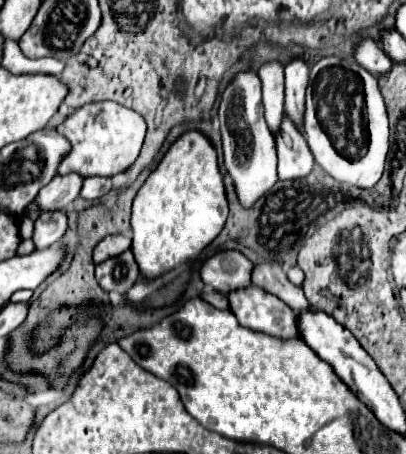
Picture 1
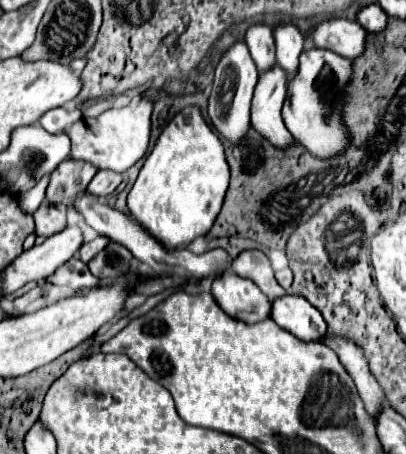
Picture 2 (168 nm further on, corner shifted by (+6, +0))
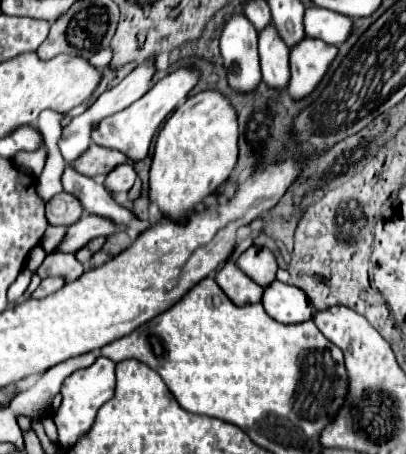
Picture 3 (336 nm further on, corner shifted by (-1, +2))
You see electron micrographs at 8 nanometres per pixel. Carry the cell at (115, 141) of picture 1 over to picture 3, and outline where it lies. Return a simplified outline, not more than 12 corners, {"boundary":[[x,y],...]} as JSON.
{"boundary":[[169,73],[91,133],[101,147],[147,157],[159,125],[201,73]]}

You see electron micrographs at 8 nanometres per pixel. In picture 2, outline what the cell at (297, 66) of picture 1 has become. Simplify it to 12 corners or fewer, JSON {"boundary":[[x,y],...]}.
{"boundary":[[294,25],[274,29],[276,61],[294,77],[304,37]]}

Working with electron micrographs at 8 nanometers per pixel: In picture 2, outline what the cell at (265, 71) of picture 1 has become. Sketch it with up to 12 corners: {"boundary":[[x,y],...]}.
{"boundary":[[254,25],[246,45],[258,73],[276,67],[274,37],[268,25]]}

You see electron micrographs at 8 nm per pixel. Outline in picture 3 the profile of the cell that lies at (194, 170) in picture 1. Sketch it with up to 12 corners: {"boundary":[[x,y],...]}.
{"boundary":[[219,91],[161,127],[149,199],[173,221],[237,163],[235,107]]}

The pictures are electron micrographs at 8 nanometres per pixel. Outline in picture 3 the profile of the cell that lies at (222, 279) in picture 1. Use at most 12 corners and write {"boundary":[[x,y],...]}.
{"boundary":[[77,173],[61,175],[63,191],[75,195],[89,213],[119,227],[135,217],[103,183]]}

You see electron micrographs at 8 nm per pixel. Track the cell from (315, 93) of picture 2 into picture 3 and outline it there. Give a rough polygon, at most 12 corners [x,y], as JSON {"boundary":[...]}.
{"boundary":[[301,39],[289,49],[289,93],[309,95],[337,55],[335,45]]}

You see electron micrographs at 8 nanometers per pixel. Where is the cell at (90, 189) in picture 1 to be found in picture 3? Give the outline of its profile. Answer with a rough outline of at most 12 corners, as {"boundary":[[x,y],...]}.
{"boundary":[[119,165],[105,177],[113,193],[127,193],[137,179],[133,165]]}

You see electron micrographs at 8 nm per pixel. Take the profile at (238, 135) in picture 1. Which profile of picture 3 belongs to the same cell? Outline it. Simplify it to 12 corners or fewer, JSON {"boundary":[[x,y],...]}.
{"boundary":[[245,15],[221,29],[229,85],[261,81],[257,31]]}

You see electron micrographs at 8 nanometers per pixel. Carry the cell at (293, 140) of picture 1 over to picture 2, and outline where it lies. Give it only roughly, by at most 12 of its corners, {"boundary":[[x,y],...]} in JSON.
{"boundary":[[260,75],[252,127],[276,149],[296,147],[282,119],[286,75]]}

